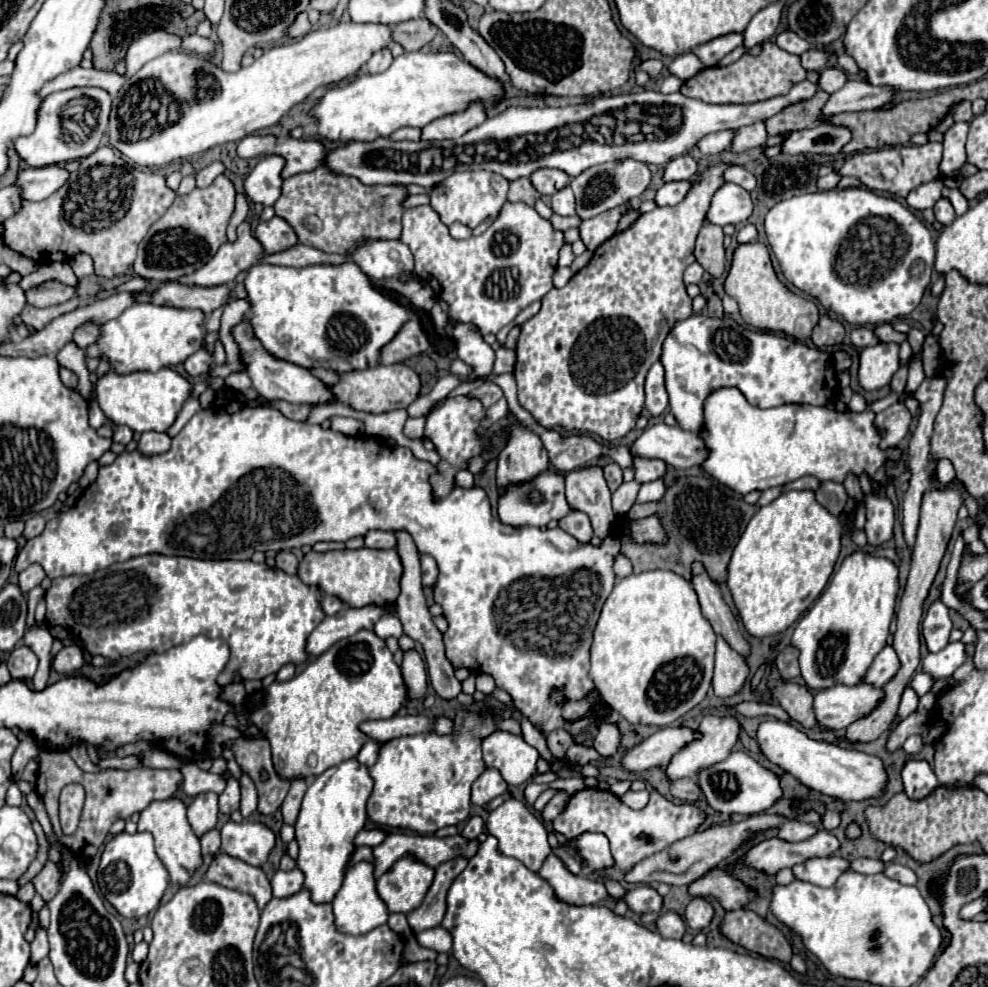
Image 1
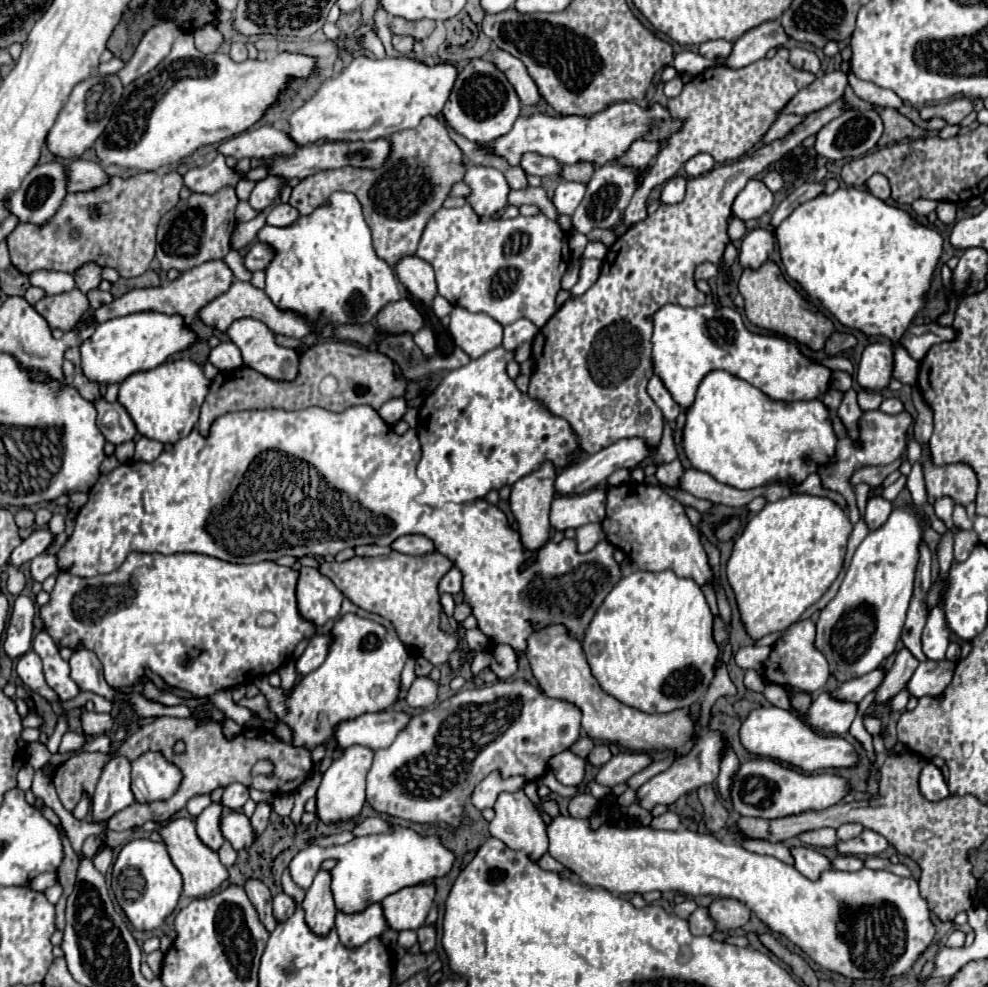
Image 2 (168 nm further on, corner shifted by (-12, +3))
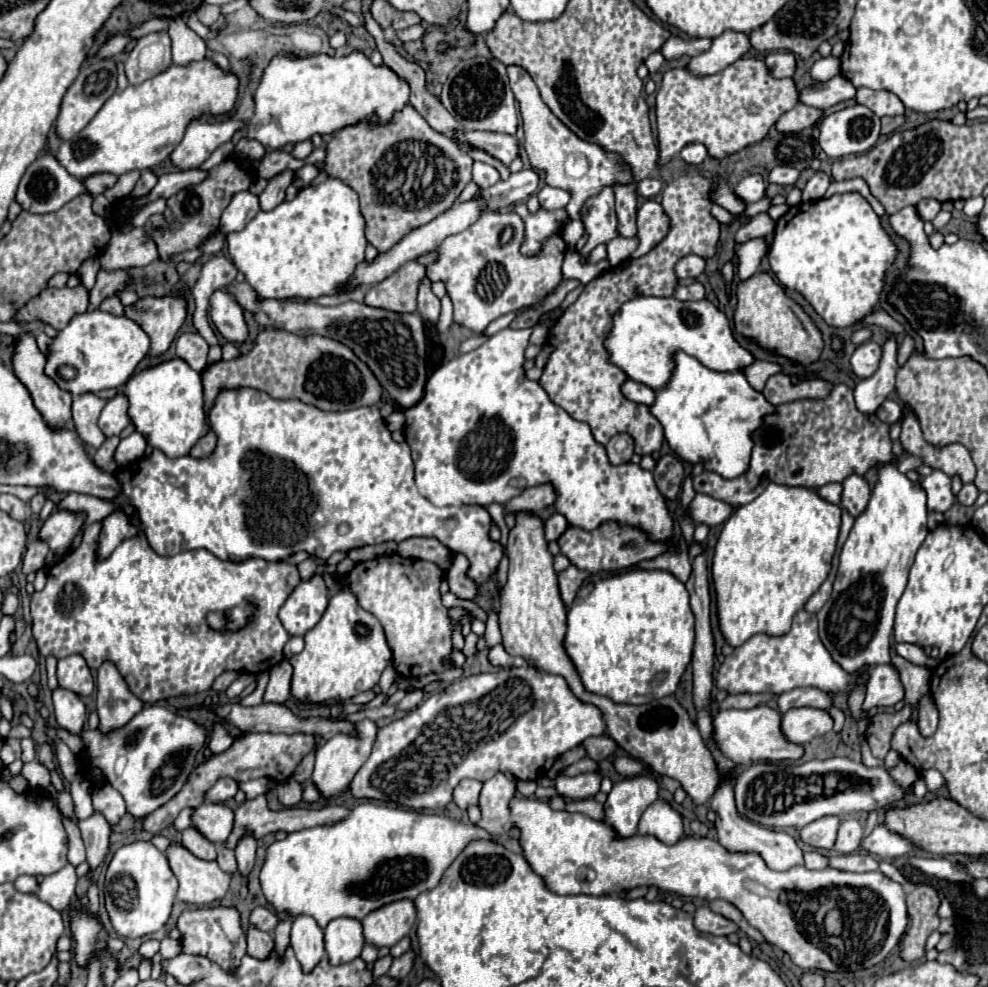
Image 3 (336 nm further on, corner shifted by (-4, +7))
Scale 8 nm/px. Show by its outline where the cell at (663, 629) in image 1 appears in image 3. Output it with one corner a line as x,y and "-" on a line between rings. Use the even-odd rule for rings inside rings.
629,570
629,572
617,574
617,576
599,578
597,582
587,582
587,586
583,584
579,588
579,592
577,592
577,596
571,604
571,612
567,608
567,632
565,632
563,646
565,646
565,652
571,658
575,670
577,670
581,682
583,682
583,688
587,692
607,696
617,704
649,704
651,700
659,700
663,696
671,696
671,694
677,692
681,676
683,676
687,664
691,662
693,640
695,640
695,618
693,618
693,612
691,612
691,606
689,606
689,594
687,594
685,584
679,582
673,574
669,574
665,570

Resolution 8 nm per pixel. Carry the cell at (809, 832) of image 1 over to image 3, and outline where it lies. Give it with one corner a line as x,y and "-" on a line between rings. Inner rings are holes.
827,816
827,818
819,818
811,824
807,824
801,830
801,840
813,848
821,848
821,850
831,850
837,838
837,828
841,824
839,816

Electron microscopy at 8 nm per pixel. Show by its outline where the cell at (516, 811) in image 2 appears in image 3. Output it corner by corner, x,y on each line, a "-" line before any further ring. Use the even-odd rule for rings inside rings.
501,772
483,782
479,794
479,808
483,818
477,824
479,828
487,830
489,834
505,834
511,838
515,836
515,828
511,828
509,832
505,830
509,816
509,800
515,796
515,786
517,782
509,780

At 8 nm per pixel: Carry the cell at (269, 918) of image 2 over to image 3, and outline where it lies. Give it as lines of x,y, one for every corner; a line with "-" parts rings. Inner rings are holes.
247,928
247,954
257,958
257,960
267,960
271,956
273,948
273,938
267,932
261,930
251,930

